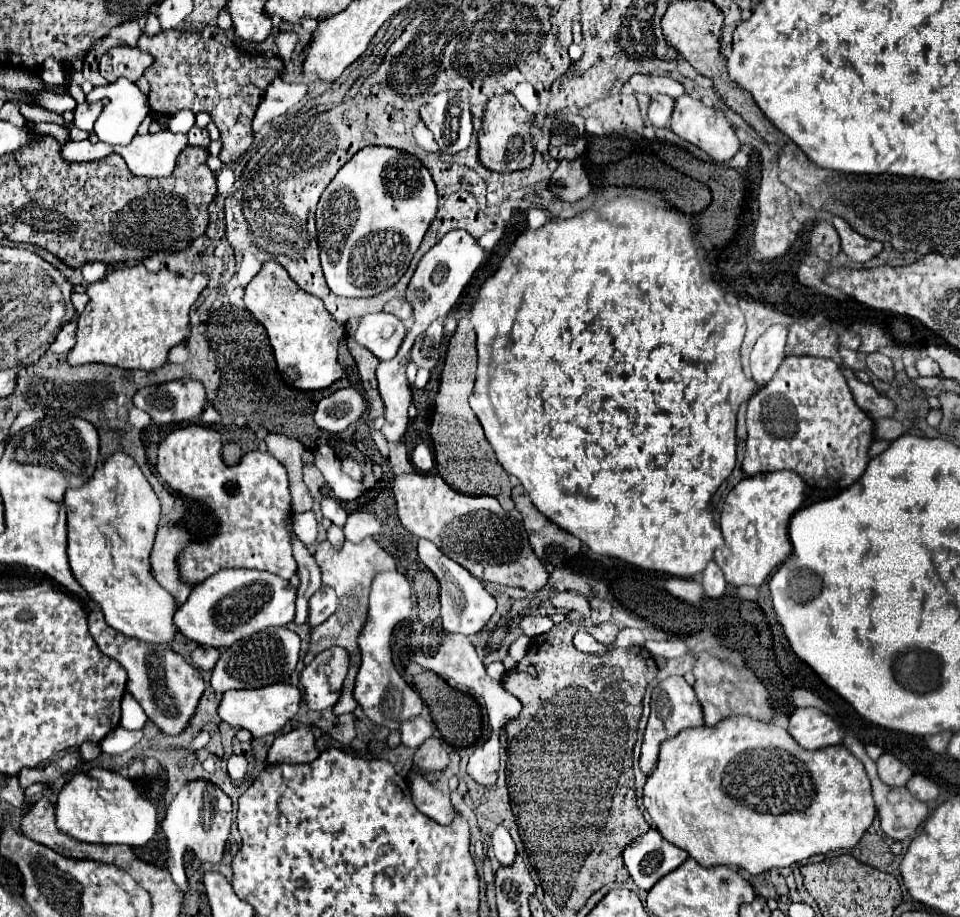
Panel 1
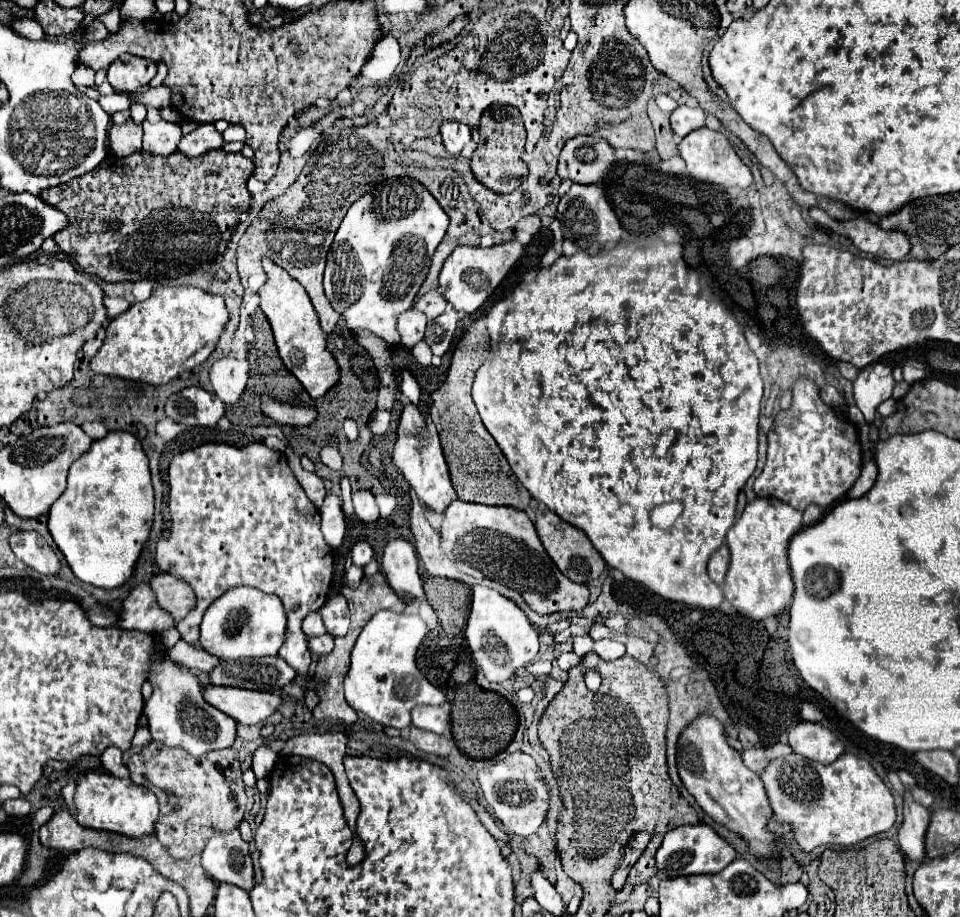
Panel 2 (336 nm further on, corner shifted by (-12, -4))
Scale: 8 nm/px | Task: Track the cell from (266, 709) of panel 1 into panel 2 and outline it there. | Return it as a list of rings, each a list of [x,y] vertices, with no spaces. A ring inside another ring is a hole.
[[[209,687],[203,691],[205,699],[233,717],[241,725],[257,725],[271,717],[283,703],[275,693],[249,691],[239,687]]]

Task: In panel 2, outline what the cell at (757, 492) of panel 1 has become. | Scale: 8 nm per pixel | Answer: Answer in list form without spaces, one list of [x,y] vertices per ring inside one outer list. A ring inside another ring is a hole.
[[[755,497],[751,503],[747,503],[741,517],[727,531],[731,563],[723,583],[723,593],[741,615],[761,621],[791,605],[793,581],[787,561],[787,547],[791,537],[803,525],[801,515],[803,513],[799,509],[793,509],[775,497]]]

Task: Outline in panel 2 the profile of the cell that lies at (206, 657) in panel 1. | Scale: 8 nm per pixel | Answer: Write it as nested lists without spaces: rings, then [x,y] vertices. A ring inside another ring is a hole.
[[[179,639],[175,643],[175,647],[169,651],[169,657],[179,665],[185,665],[189,669],[199,669],[203,673],[211,673],[219,663],[217,657],[213,657],[211,653],[207,653],[203,649],[187,645],[183,639]]]

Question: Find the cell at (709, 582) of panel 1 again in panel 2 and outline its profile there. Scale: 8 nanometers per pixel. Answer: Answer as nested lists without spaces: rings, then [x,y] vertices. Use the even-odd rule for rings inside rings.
[[[723,545],[723,547],[717,549],[717,553],[713,553],[711,559],[709,559],[709,567],[707,567],[707,569],[709,569],[709,577],[711,577],[717,585],[723,585],[727,567],[729,567],[729,549],[727,549],[727,545]]]

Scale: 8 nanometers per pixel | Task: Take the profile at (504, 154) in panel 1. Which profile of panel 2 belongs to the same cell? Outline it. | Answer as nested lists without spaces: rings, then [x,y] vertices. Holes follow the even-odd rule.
[[[509,105],[489,107],[481,117],[479,133],[481,133],[481,139],[479,139],[477,149],[471,157],[473,175],[477,177],[477,181],[481,181],[485,187],[489,187],[495,193],[515,191],[529,173],[527,163],[523,161],[525,127],[523,127],[519,111],[515,107],[509,107]]]

